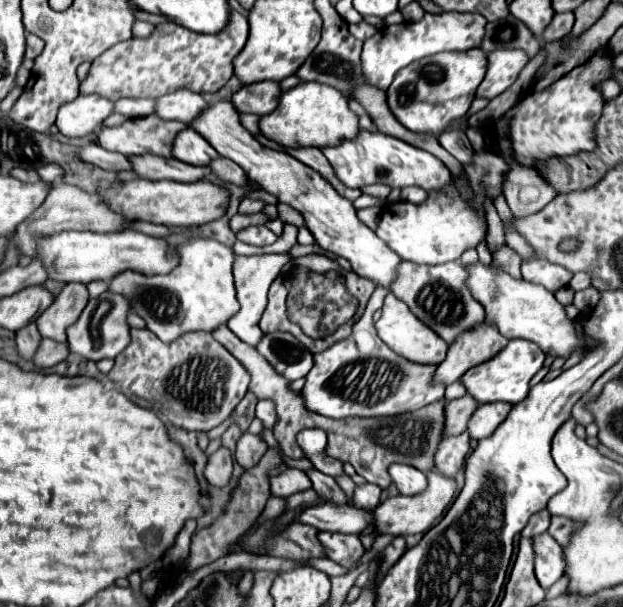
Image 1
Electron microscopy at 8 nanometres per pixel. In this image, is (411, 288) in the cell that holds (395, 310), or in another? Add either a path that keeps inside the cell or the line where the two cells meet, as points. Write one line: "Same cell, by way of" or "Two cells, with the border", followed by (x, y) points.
Two cells, with the border (390, 291), (408, 306), (412, 314), (418, 317), (418, 320), (421, 320), (428, 328), (431, 328), (449, 345)

